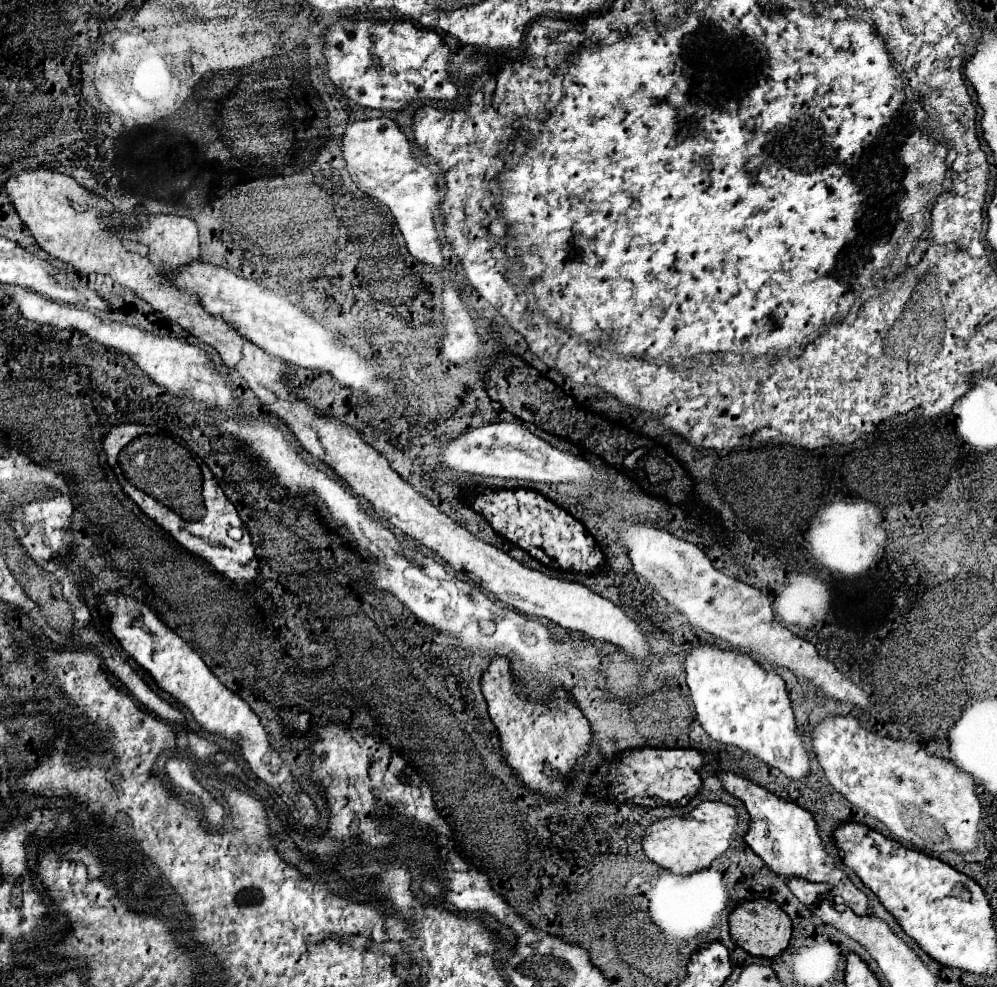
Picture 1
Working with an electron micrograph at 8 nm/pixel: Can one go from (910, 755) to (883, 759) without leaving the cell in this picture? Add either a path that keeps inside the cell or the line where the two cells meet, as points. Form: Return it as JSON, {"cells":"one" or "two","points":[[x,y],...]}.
{"cells":"one","points":[[889,762]]}

